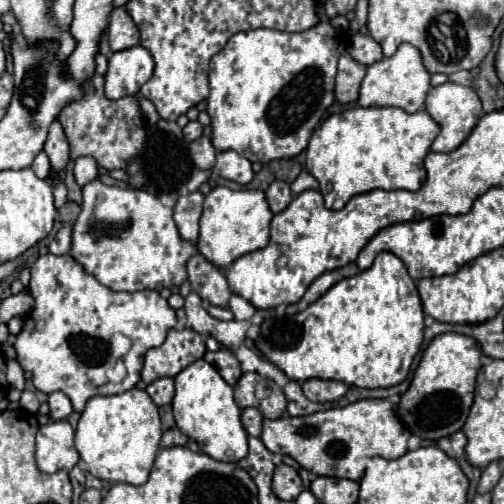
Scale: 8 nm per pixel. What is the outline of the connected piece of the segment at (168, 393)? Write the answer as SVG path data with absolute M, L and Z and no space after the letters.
M159 378L159 380L151 382L151 384L147 386L147 394L151 396L151 400L153 400L157 406L171 404L173 394L175 394L173 378Z

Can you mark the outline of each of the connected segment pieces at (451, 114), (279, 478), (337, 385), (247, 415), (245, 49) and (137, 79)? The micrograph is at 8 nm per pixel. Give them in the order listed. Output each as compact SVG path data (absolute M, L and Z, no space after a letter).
M445 82L445 84L435 86L435 88L429 90L425 110L441 124L441 132L435 138L431 150L433 152L451 152L451 150L457 150L467 140L467 136L471 134L471 130L479 122L481 100L479 100L477 92L469 86L461 86L461 84L455 84L455 82Z
M287 464L275 466L273 492L275 492L281 500L295 500L301 490L303 490L303 482L301 482L299 474L297 474L291 466L287 466Z
M311 378L311 380L303 382L303 394L311 402L333 402L333 400L339 400L341 396L345 396L347 388L349 386L345 382L337 382L337 380Z
M245 408L243 414L241 414L241 422L243 422L243 428L247 430L247 434L261 436L263 416L261 416L261 412L257 408Z
M319 22L317 26L295 34L259 28L239 32L229 38L225 48L211 58L209 70L211 94L207 100L207 112L211 116L211 140L215 150L235 150L247 160L261 164L275 158L295 158L299 152L303 152L311 132L335 100L333 82L337 74L337 58L347 44L347 36L341 30L335 30L329 22Z
M143 46L113 52L105 74L105 96L119 100L129 94L139 94L139 88L151 78L153 66L155 62Z

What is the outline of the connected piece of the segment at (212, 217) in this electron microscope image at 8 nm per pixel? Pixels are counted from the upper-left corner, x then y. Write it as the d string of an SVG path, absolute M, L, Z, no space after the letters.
M217 186L205 196L203 214L199 220L199 238L197 252L205 256L213 266L227 268L239 256L261 250L269 242L269 224L271 210L265 202L265 194L259 190L229 190L225 186Z

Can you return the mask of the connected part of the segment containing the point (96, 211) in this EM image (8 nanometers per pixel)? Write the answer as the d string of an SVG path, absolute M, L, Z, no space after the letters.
M99 180L83 186L83 208L73 224L71 256L83 270L111 290L161 290L187 280L185 264L195 246L181 238L173 222L177 192L157 194L132 188L105 186Z

